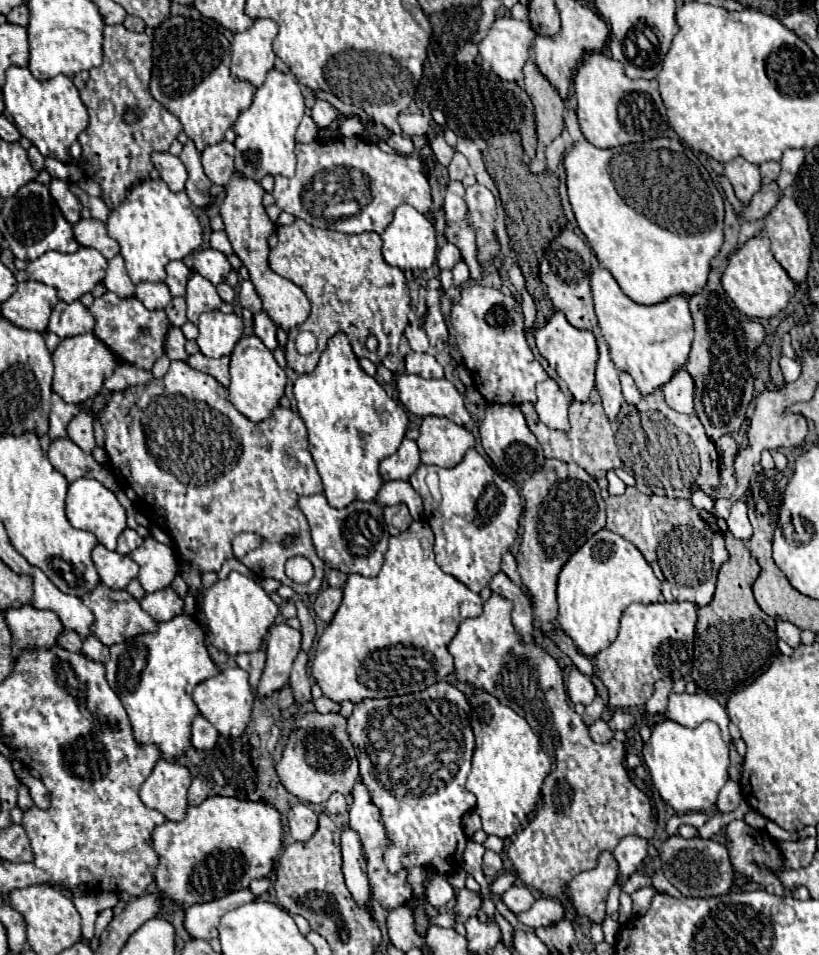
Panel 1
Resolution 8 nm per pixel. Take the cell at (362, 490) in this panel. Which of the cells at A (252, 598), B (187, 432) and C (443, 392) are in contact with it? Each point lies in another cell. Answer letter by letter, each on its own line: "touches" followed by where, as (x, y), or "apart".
A: apart
B: touches (309, 451)
C: touches (400, 404)

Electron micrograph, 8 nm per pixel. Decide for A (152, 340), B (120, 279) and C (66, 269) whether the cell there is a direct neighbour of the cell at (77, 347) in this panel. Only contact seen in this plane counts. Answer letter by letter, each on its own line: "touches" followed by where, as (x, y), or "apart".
A: touches (106, 346)
B: apart
C: apart

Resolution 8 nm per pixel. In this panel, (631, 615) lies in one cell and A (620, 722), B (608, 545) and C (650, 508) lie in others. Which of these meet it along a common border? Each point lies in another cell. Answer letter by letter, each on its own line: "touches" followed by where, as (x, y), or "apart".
A: touches (613, 713)
B: touches (620, 619)
C: touches (683, 600)

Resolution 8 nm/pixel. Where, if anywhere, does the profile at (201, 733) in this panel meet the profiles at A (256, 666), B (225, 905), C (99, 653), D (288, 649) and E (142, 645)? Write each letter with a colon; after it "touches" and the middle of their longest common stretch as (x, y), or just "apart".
A: apart
B: apart
C: apart
D: apart
E: touches (191, 730)

